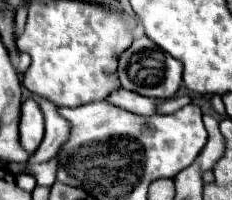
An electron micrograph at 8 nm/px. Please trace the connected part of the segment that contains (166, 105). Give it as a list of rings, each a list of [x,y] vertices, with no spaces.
[[[177,96],[177,98],[169,98],[159,102],[159,112],[161,114],[171,114],[175,112],[175,108],[183,108],[183,102],[191,102],[189,96]]]

